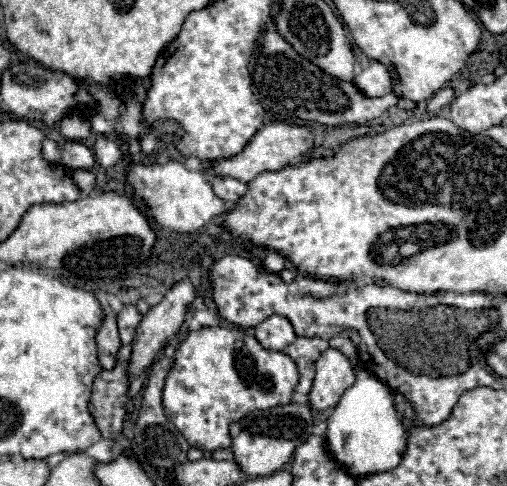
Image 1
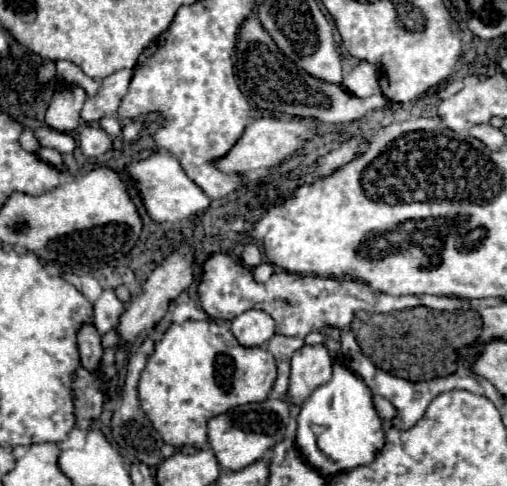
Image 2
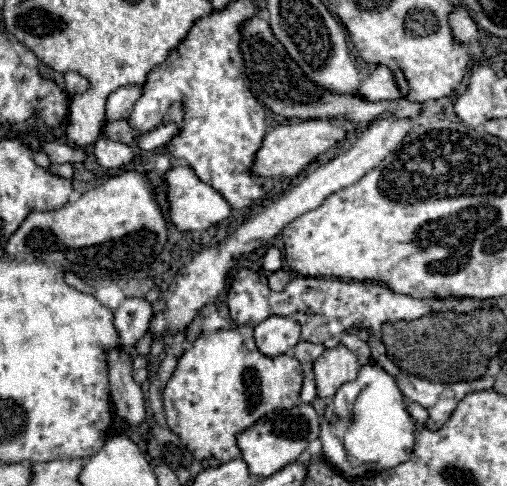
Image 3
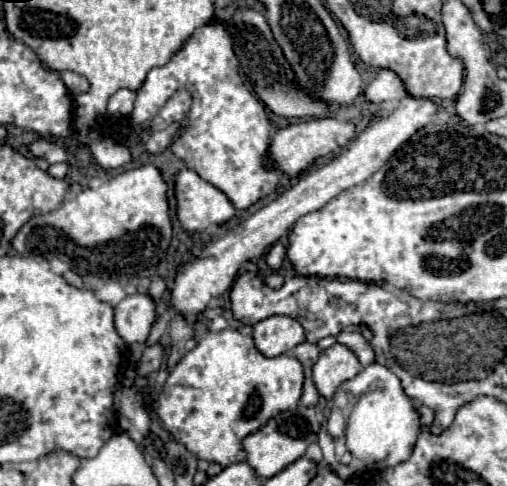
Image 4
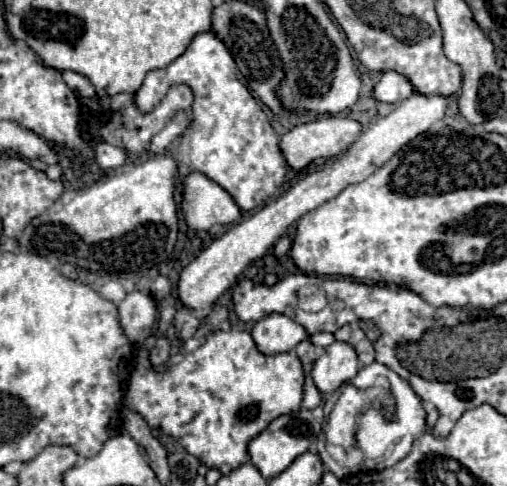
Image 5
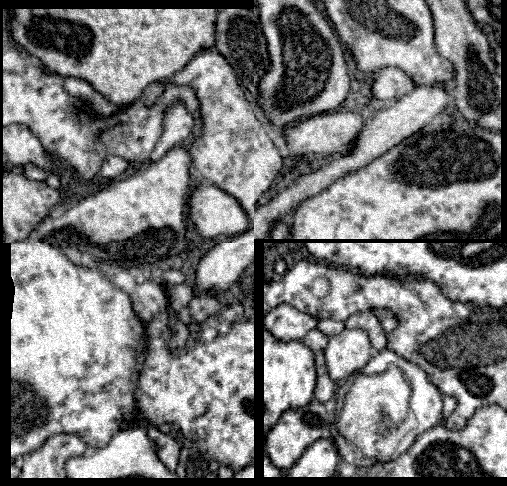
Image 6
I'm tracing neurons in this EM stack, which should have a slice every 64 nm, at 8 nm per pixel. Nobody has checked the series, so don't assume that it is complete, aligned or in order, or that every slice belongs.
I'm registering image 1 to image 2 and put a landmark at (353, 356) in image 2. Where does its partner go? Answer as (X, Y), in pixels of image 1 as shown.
(377, 358)

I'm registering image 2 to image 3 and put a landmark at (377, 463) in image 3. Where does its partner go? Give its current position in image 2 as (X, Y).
(349, 461)

